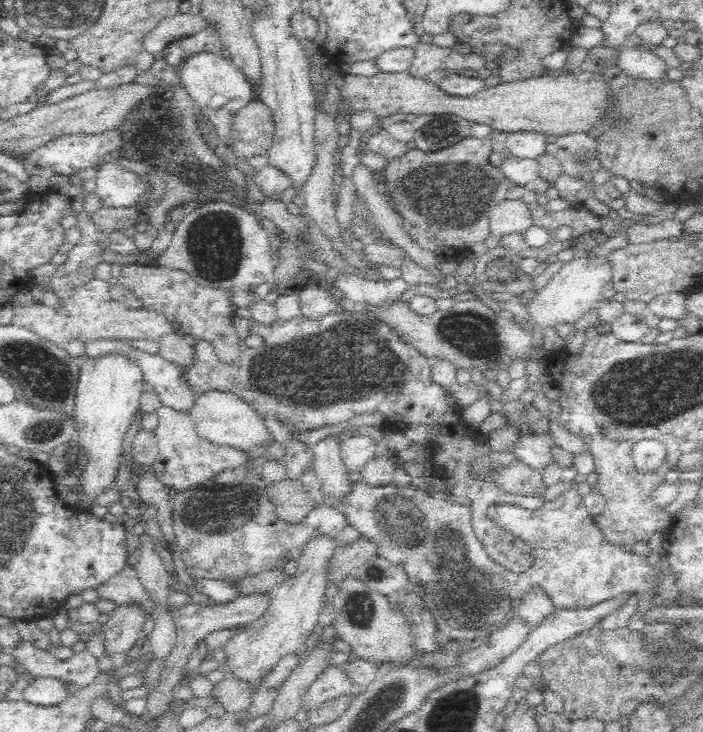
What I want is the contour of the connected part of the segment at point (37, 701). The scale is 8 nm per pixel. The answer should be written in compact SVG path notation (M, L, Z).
M52 677L29 678L22 691L22 699L36 706L50 706L70 696L64 681Z

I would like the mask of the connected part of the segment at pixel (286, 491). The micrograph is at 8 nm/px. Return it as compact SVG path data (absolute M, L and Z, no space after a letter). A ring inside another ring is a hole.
M285 479L269 484L268 495L275 506L277 517L292 525L305 522L315 505L301 481Z

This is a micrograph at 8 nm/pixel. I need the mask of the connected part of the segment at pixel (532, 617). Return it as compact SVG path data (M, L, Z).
M530 590L520 606L514 610L513 618L517 618L524 626L534 630L540 623L554 611L552 600L542 590Z

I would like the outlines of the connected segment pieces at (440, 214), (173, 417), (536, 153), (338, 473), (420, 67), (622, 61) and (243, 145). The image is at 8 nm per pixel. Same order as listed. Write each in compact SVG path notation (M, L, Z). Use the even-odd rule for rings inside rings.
M471 136L455 142L452 146L448 146L448 148L429 153L418 149L410 149L404 156L391 160L388 163L388 168L386 168L388 189L390 189L390 195L396 199L398 207L400 207L400 216L404 219L404 225L406 225L406 229L408 229L408 233L410 233L412 239L416 240L422 247L430 249L432 252L433 248L440 244L444 244L447 247L466 248L470 246L470 244L484 242L486 238L490 236L489 210L491 206L503 200L516 199L524 200L528 205L528 208L531 210L531 217L534 225L546 227L548 231L552 233L550 242L542 248L528 248L528 246L524 244L522 233L512 234L514 240L510 238L510 244L508 244L508 235L502 236L497 240L498 245L514 250L518 256L528 256L528 254L530 254L532 258L538 258L538 260L544 260L544 258L550 256L552 260L562 248L568 248L568 246L570 246L572 242L576 242L580 236L590 234L590 232L594 232L594 230L601 230L600 217L592 214L592 211L580 204L570 207L561 213L551 213L546 210L545 206L538 202L538 198L536 197L537 194L531 187L525 187L510 182L510 180L501 173L498 167L496 168L489 162L488 157L491 152L491 139L489 136L484 139ZM562 223L569 224L569 226L573 228L572 236L565 241L559 241L556 238L556 229Z
M160 405L155 412L158 425L155 429L159 454L156 463L152 466L160 483L164 486L173 486L177 493L184 492L186 488L206 483L214 476L240 465L264 463L252 456L251 448L236 447L226 444L214 444L209 440L200 438L195 431L193 420L188 411L176 410L166 405Z
M516 130L506 134L505 151L513 157L538 158L549 149L549 136L536 130Z
M329 434L320 437L311 447L313 451L313 467L316 477L324 491L329 496L328 503L332 506L348 490L349 477L341 458L340 438Z
M418 41L414 46L414 58L408 65L407 70L416 78L426 79L430 72L435 70L443 70L446 56L451 50L440 48L434 44L425 44Z
M626 43L617 50L616 68L628 76L643 79L657 79L666 76L668 66L656 54L641 52L632 44Z
M251 100L233 114L232 148L239 158L247 160L254 155L264 155L274 134L271 110L262 100Z

